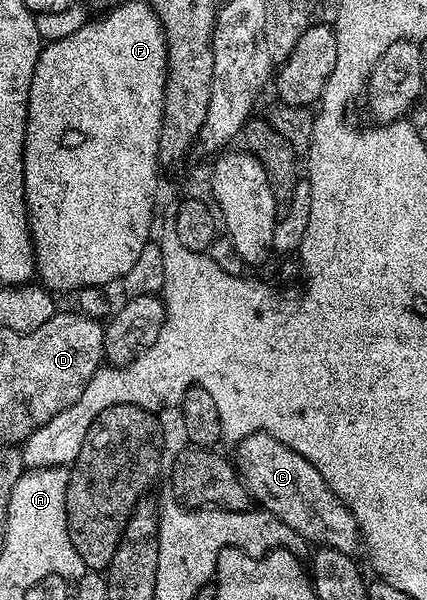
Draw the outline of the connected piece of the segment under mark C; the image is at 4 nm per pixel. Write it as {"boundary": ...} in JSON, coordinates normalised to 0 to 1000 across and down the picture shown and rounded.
{"boundary":[[[607,722],[578,727],[560,738],[553,750],[550,775],[564,800],[574,807],[574,815],[583,818],[590,835],[609,848],[630,850],[644,860],[653,860],[653,867],[663,867],[663,873],[672,873],[672,880],[691,880],[691,887],[700,887],[700,893],[710,893],[717,905],[731,907],[735,912],[773,910],[824,927],[838,922],[834,917],[841,917],[845,883],[836,878],[831,860],[810,847],[803,833],[794,833],[794,827],[785,827],[785,820],[775,820],[766,800],[756,800],[756,793],[747,793],[738,773],[728,773],[710,760],[700,760],[696,750],[672,747],[653,733],[644,733],[635,723]]]}

